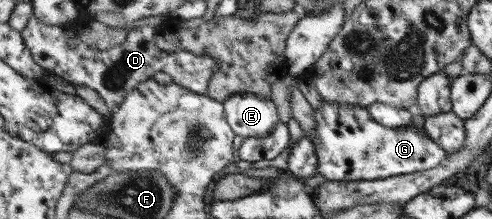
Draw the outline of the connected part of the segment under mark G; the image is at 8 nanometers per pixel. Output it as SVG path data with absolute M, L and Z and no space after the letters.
M322 97L321 107L315 110L317 122L313 143L318 155L318 173L329 181L360 181L387 179L393 176L407 175L416 172L426 172L426 170L436 169L440 164L444 164L452 154L444 150L425 131L425 128L418 129L411 124L406 128L388 128L380 124L372 115L368 108L351 104L334 104L332 101L324 100Z

